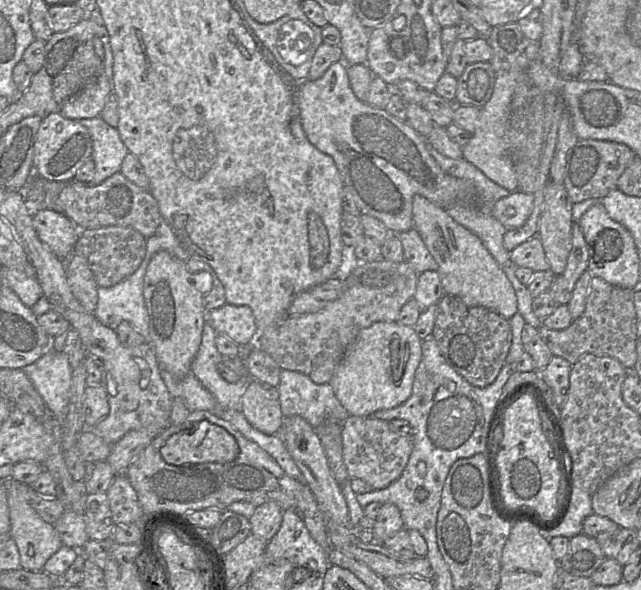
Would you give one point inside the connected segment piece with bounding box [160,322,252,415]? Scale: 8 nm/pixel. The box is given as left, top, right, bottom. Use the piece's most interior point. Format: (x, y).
(203, 388)

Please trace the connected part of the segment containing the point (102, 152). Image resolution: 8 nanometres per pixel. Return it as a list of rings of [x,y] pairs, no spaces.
[[[100,116],[78,120],[90,133],[93,143],[92,160],[95,163],[95,176],[87,184],[98,185],[120,171],[128,149],[120,138],[116,127],[107,124]]]

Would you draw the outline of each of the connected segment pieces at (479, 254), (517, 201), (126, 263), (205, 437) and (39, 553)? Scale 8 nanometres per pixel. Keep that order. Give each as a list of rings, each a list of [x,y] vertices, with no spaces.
[[[415,195],[412,203],[413,228],[415,228],[428,251],[438,264],[438,273],[445,294],[459,298],[468,306],[480,306],[498,313],[510,320],[517,312],[517,297],[515,290],[482,241],[470,230],[457,223],[447,210],[421,195]]]
[[[516,190],[491,206],[491,214],[507,229],[520,228],[525,224],[533,209],[534,196]]]
[[[126,226],[81,229],[74,253],[86,259],[98,287],[111,287],[139,268],[146,255],[146,238],[139,231]]]
[[[202,421],[191,431],[170,437],[160,453],[171,465],[228,463],[238,456],[239,447],[224,428]]]
[[[9,489],[8,506],[10,535],[15,541],[20,567],[29,571],[43,571],[46,561],[63,545],[53,524],[44,521],[33,507],[19,497],[17,489]]]

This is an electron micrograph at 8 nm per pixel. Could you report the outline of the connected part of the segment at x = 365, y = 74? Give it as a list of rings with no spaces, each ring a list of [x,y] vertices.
[[[367,64],[347,65],[350,87],[362,102],[384,108],[387,99],[394,91],[380,77],[374,76]]]

